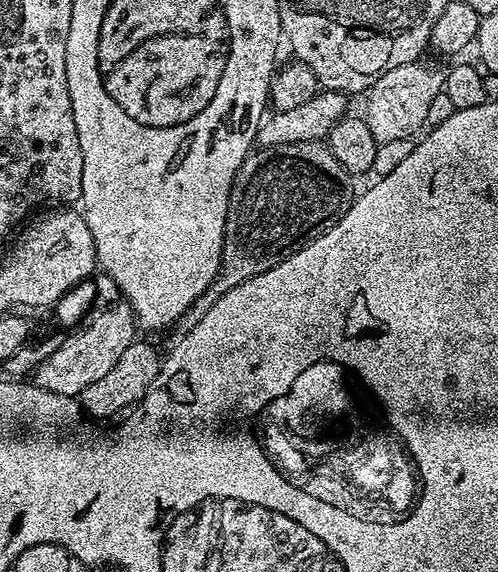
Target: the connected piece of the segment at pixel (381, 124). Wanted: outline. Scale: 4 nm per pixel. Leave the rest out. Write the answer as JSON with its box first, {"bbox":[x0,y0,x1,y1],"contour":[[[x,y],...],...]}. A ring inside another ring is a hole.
{"bbox":[364,58,447,144],"contour":[[[421,58],[391,68],[381,75],[366,91],[364,118],[377,144],[391,140],[413,138],[420,127],[427,124],[431,100],[443,92],[447,70],[436,63]]]}

